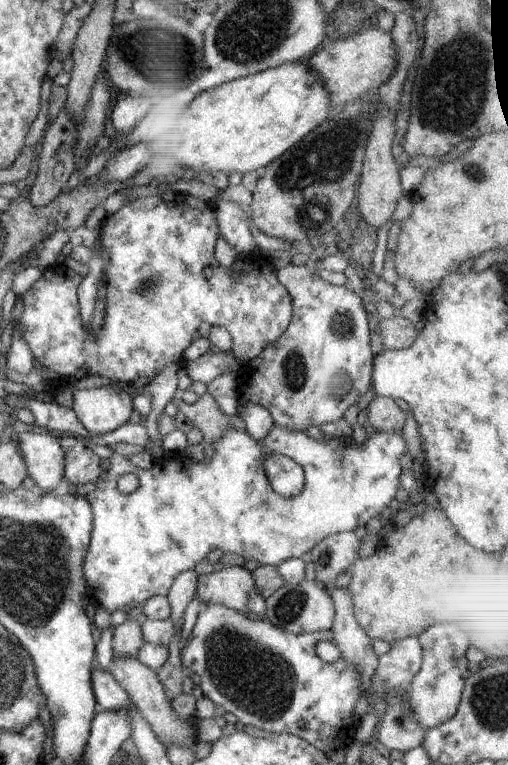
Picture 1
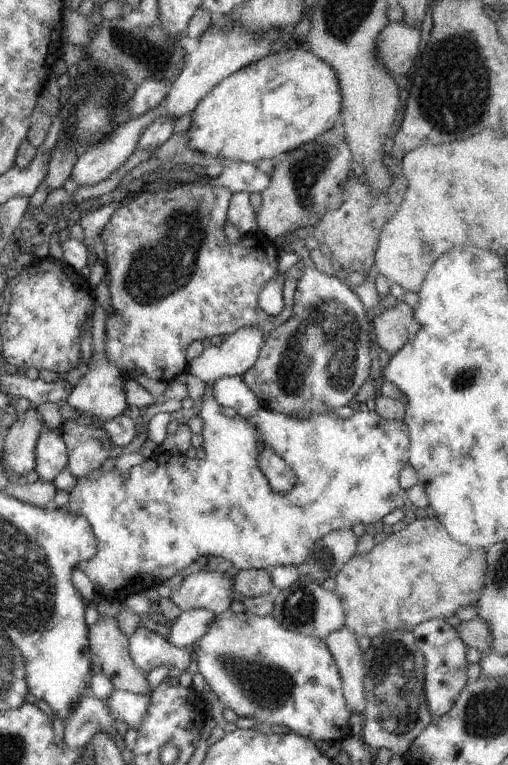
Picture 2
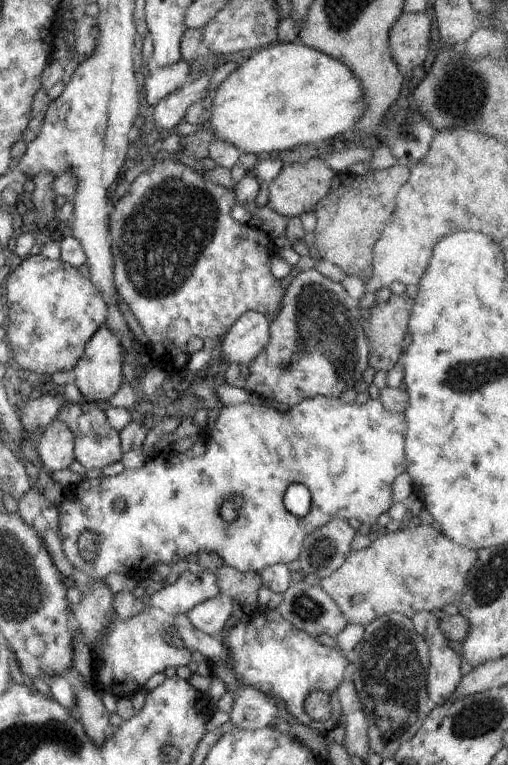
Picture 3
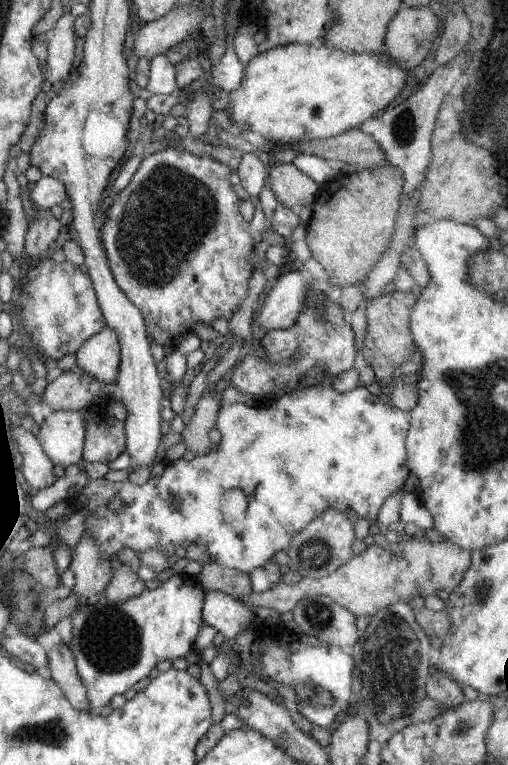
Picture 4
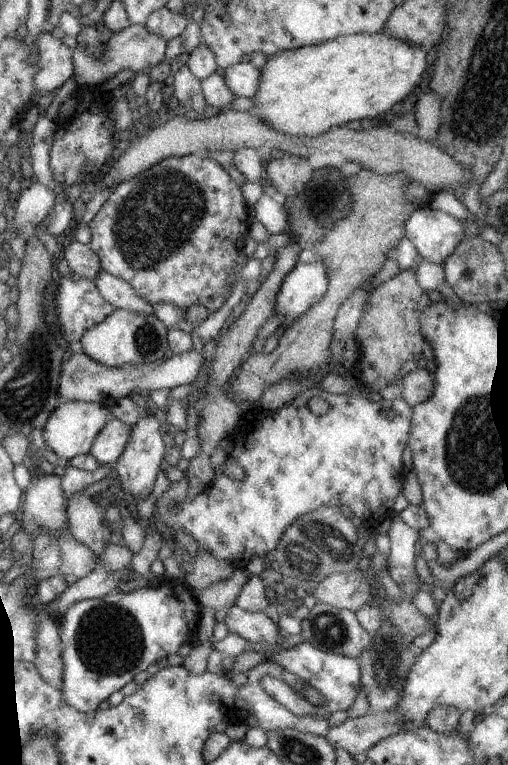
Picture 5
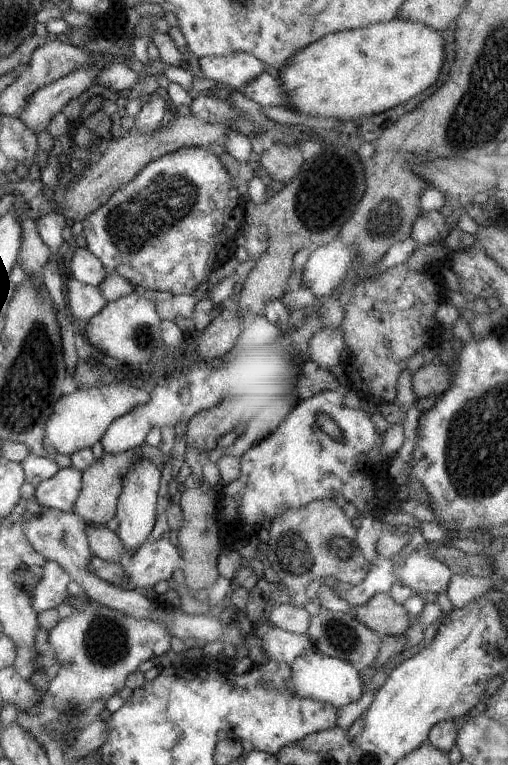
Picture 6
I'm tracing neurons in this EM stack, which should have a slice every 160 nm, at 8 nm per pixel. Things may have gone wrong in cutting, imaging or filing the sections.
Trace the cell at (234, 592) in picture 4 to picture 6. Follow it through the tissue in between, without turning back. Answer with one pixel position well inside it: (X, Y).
(199, 537)

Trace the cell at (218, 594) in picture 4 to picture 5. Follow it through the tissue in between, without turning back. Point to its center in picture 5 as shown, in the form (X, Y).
(250, 625)

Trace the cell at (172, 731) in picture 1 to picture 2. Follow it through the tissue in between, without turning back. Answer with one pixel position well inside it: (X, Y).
(109, 647)

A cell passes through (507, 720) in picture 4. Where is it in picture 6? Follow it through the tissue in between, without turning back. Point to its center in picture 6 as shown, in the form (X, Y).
(481, 741)

